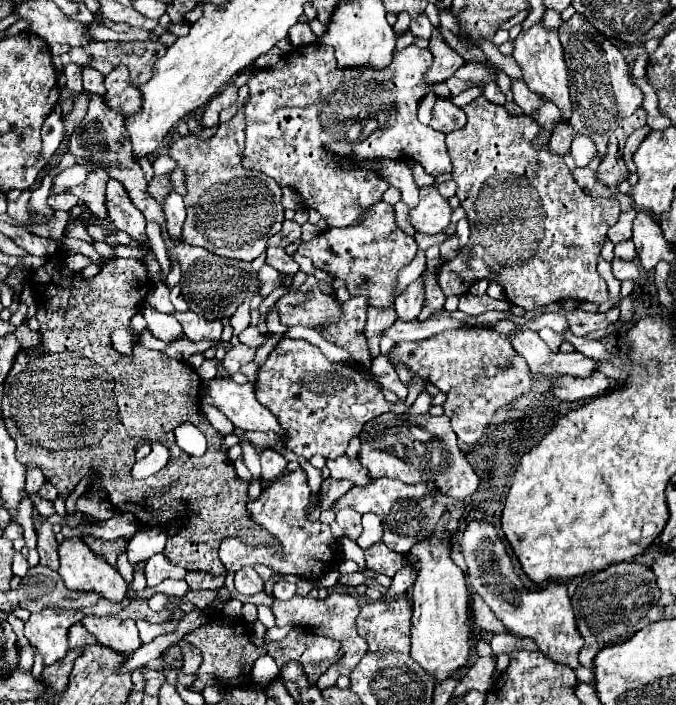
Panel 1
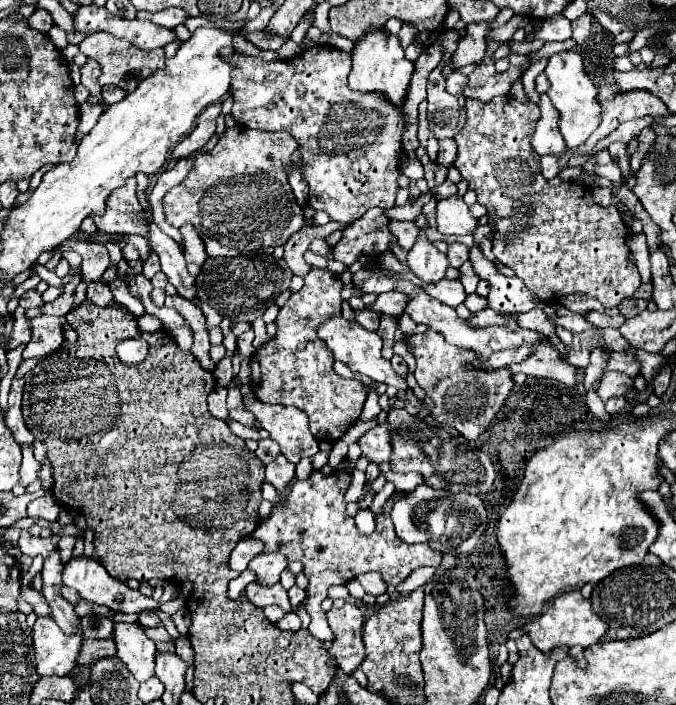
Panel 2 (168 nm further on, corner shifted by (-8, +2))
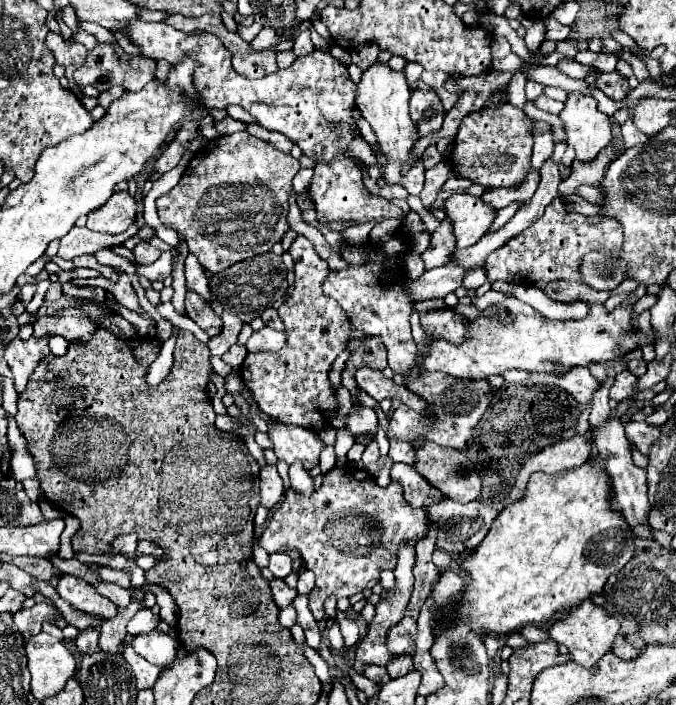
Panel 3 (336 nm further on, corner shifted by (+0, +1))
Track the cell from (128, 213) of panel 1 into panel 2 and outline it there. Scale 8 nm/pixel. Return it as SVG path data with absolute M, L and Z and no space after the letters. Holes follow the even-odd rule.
M148 223L148 227L150 227L150 247L158 253L162 271L166 273L168 281L176 287L178 295L182 295L188 301L196 301L198 287L196 287L194 277L186 269L182 247L174 239L164 235L154 223Z

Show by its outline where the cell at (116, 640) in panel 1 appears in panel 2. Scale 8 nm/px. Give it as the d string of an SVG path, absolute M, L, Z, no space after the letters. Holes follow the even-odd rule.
M114 623L114 639L118 657L134 673L138 683L154 677L154 651L156 645L146 637L142 627L134 623Z

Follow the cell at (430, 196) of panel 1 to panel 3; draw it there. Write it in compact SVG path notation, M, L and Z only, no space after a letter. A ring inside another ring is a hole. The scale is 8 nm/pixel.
M452 194L444 206L446 220L452 226L456 248L476 244L494 220L494 208L486 206L480 198L470 194Z

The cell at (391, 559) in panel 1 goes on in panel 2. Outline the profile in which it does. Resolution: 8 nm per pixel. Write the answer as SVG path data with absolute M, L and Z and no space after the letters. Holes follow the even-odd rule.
M314 471L306 481L294 481L286 503L274 507L270 517L250 535L266 545L266 553L280 551L288 557L288 561L304 563L304 573L310 579L306 611L312 623L308 631L320 641L332 641L334 637L326 623L326 613L320 609L320 603L328 597L328 587L346 585L348 581L356 579L360 573L366 571L378 571L386 585L398 585L414 569L422 565L440 567L442 561L442 553L438 553L430 545L410 545L398 539L390 519L390 509L396 501L404 497L402 491L394 491L384 505L384 513L376 515L376 529L372 535L358 533L354 519L346 515L344 493L350 483L352 473L348 471L336 471L332 475L322 475L320 471Z

